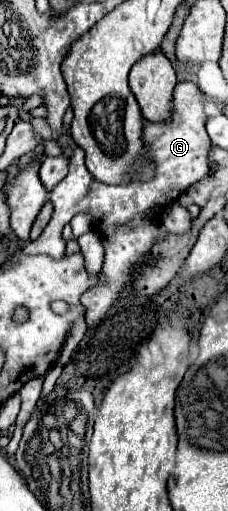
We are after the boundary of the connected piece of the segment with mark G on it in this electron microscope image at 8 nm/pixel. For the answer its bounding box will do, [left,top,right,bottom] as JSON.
[21,83,211,325]

